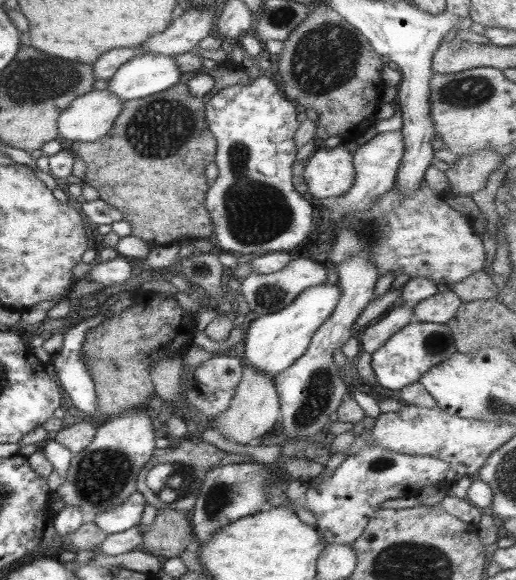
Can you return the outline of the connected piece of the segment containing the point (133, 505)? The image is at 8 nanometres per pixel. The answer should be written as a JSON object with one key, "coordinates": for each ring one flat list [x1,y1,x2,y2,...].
{"coordinates":[[135,491,121,506,98,514,93,521,108,535,127,530,140,524,145,503,146,498]]}

